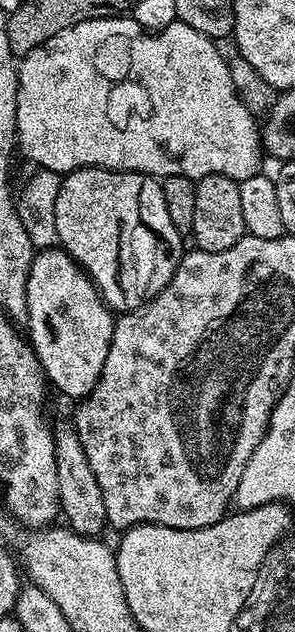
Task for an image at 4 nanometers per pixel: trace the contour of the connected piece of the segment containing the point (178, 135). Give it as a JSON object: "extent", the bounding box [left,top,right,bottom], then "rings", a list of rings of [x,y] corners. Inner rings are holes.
{"extent":[17,17,263,180],"rings":[[[132,17],[116,19],[96,19],[79,21],[63,33],[55,33],[43,45],[31,49],[23,56],[17,72],[17,147],[42,171],[54,171],[66,176],[70,171],[81,167],[102,167],[112,171],[140,171],[143,175],[164,177],[182,175],[191,180],[199,180],[208,175],[222,175],[235,180],[246,179],[262,170],[263,144],[258,120],[253,120],[249,107],[241,103],[237,96],[237,87],[233,84],[233,75],[229,72],[229,63],[221,56],[216,42],[208,39],[199,29],[191,29],[186,23],[172,23],[167,29],[156,33],[145,31]]]}

